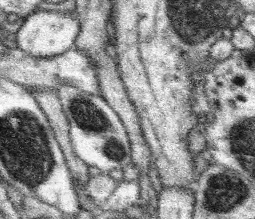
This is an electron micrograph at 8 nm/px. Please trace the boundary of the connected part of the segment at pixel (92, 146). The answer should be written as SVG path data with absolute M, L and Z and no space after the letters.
M62 85L55 89L58 93L63 113L67 116L70 125L70 140L79 159L87 165L97 167L101 171L123 170L132 163L130 138L122 118L114 108L103 98L95 93L87 93L75 85Z

